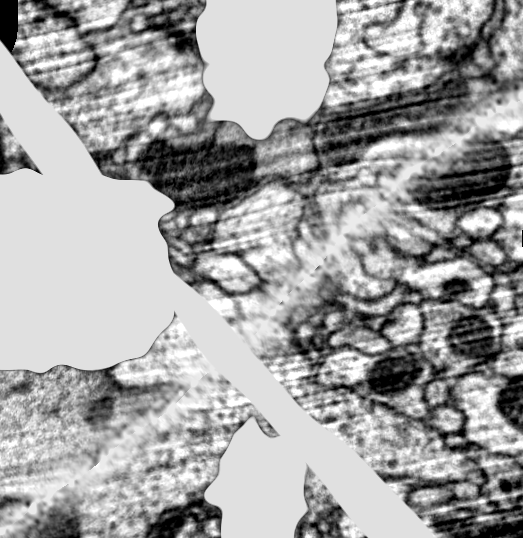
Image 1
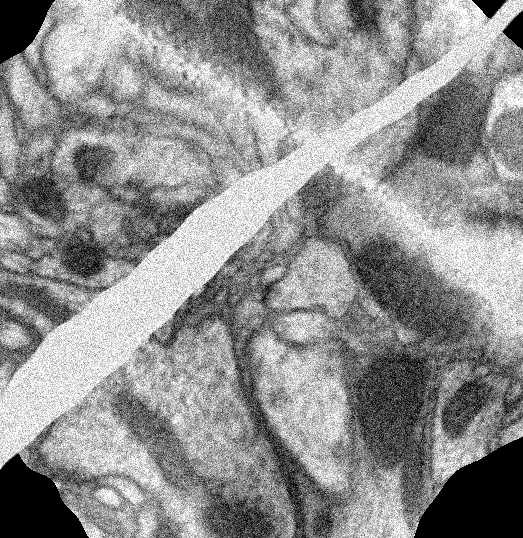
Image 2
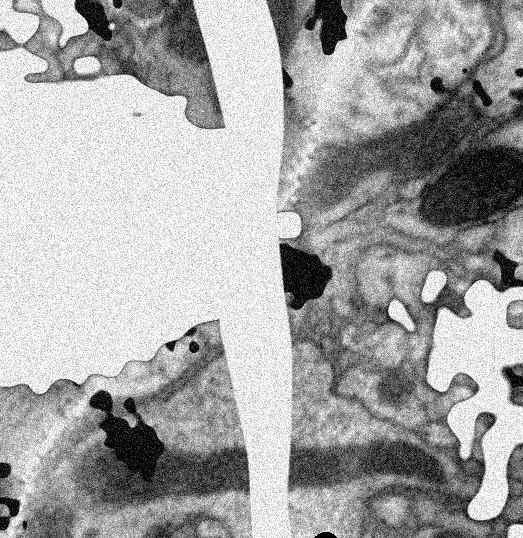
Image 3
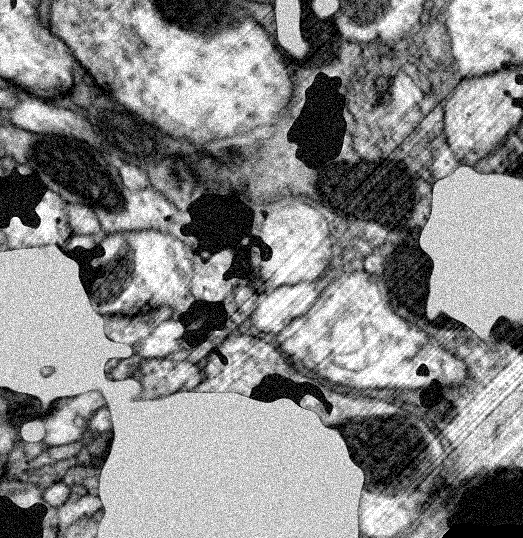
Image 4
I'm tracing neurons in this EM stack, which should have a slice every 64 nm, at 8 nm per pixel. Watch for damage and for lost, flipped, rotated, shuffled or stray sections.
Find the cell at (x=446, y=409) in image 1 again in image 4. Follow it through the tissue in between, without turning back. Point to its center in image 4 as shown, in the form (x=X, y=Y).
(x=105, y=420)

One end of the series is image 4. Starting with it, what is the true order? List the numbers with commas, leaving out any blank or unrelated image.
4, 3, 2, 1

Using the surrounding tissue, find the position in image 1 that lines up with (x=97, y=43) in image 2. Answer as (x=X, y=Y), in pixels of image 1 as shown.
(x=520, y=211)

